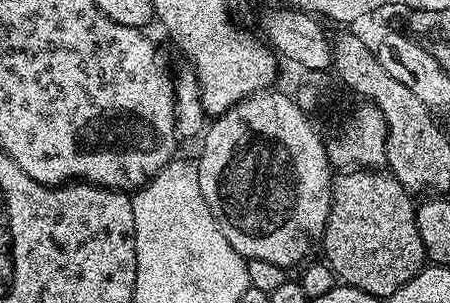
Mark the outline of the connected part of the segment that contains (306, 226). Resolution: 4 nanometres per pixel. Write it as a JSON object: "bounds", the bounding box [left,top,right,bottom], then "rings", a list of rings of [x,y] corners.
{"bounds":[197,91,333,267],"rings":[[[264,91],[256,93],[253,97],[246,97],[243,101],[238,101],[229,111],[221,114],[220,117],[214,118],[202,134],[203,150],[200,151],[199,157],[197,156],[197,164],[199,166],[199,178],[201,179],[201,195],[205,195],[205,203],[209,203],[209,211],[213,211],[221,231],[225,231],[225,239],[229,239],[229,243],[233,243],[233,247],[242,257],[265,259],[268,263],[292,267],[291,265],[295,264],[298,266],[304,260],[302,257],[310,251],[311,244],[314,241],[316,244],[322,238],[323,228],[329,219],[329,211],[331,210],[333,170],[331,161],[327,158],[327,146],[324,138],[322,136],[319,138],[318,131],[311,126],[311,121],[307,118],[310,116],[296,103],[294,96],[287,94],[286,97],[283,93],[275,92]]]}

